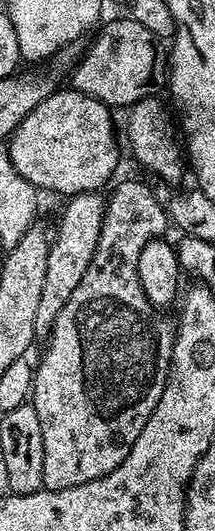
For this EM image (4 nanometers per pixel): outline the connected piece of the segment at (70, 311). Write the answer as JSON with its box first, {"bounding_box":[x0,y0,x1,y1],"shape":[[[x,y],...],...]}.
{"bounding_box":[30,179,175,491],"shape":[[[127,179],[124,183],[118,183],[116,182],[110,188],[112,191],[107,199],[107,212],[103,218],[101,235],[97,241],[98,249],[93,253],[93,261],[89,261],[89,269],[85,269],[83,283],[77,285],[77,289],[73,289],[69,301],[65,301],[65,309],[61,309],[57,321],[51,327],[50,336],[46,340],[46,343],[48,342],[47,352],[40,357],[39,363],[37,359],[35,367],[35,385],[31,389],[30,402],[37,409],[37,418],[41,420],[41,441],[45,441],[43,486],[48,491],[85,485],[89,481],[97,481],[101,477],[113,473],[113,469],[117,469],[117,465],[121,465],[121,461],[125,461],[125,457],[129,457],[129,449],[135,444],[137,437],[141,437],[141,429],[145,429],[145,421],[149,421],[153,409],[157,409],[157,401],[161,401],[161,393],[165,389],[167,374],[171,368],[171,354],[175,344],[175,329],[172,320],[167,320],[163,316],[166,314],[162,310],[156,309],[149,301],[149,297],[145,297],[145,289],[141,289],[141,281],[137,277],[137,257],[141,257],[141,249],[145,249],[145,245],[149,241],[160,238],[164,234],[163,230],[169,227],[167,212],[161,199],[159,203],[158,197],[141,180]]]}

